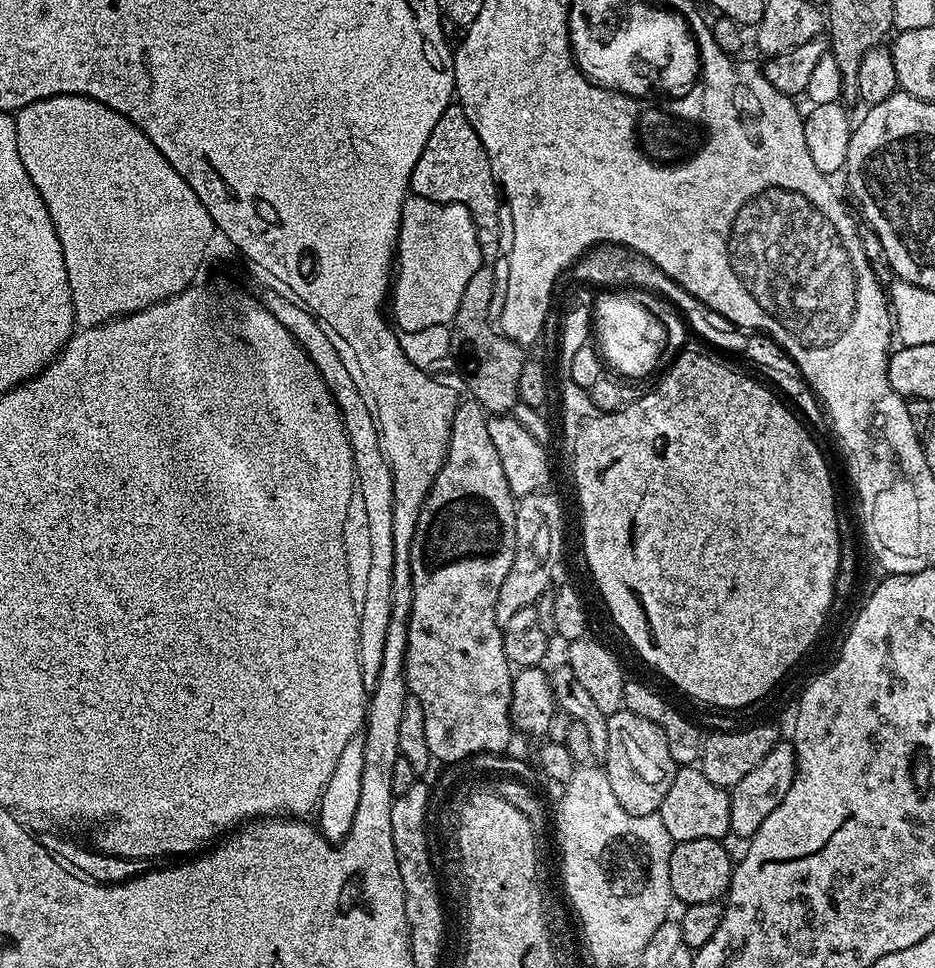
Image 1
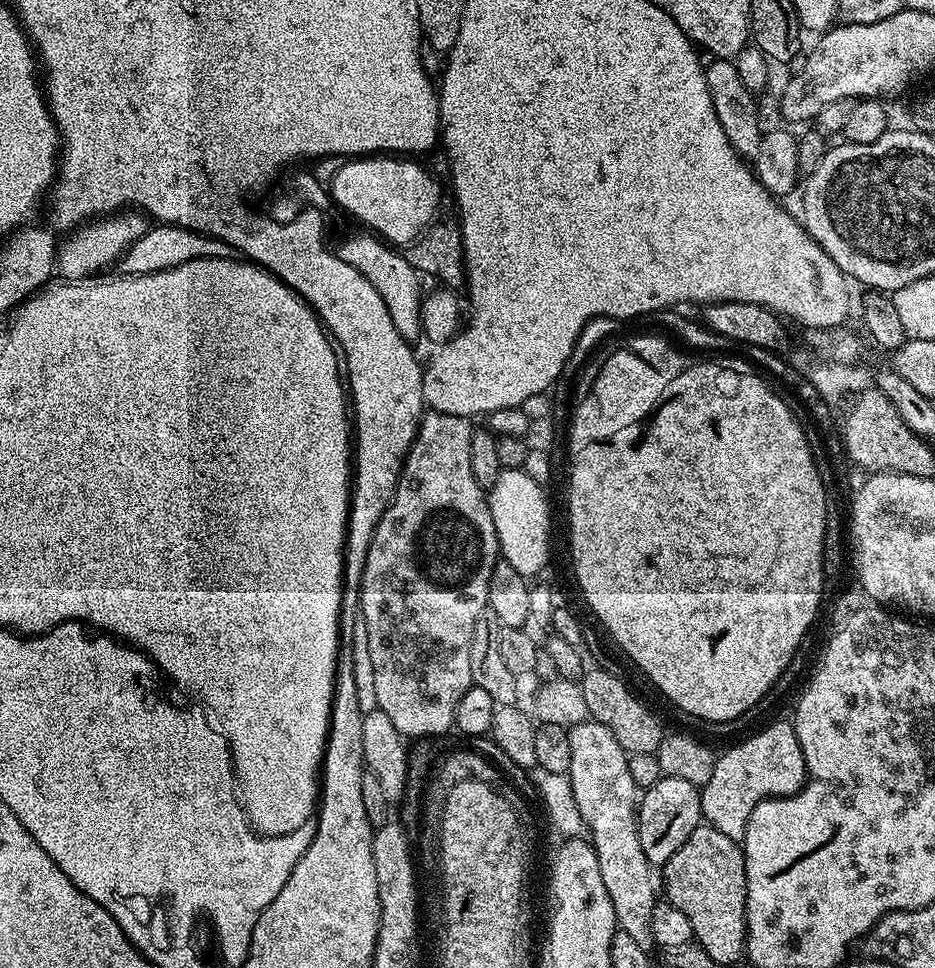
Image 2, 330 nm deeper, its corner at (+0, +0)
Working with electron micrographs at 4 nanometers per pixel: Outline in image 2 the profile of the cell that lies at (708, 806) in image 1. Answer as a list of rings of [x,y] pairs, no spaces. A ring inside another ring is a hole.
[[[661,775],[654,786],[643,789],[636,810],[636,829],[642,842],[642,854],[646,854],[653,866],[665,864],[701,823],[700,788],[694,782]]]

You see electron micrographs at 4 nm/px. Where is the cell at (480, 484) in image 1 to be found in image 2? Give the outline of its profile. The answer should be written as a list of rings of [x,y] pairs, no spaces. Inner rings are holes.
[[[425,411],[420,417],[420,429],[416,431],[416,440],[412,449],[404,458],[404,468],[400,472],[400,481],[396,487],[394,498],[376,524],[370,542],[370,550],[366,554],[366,566],[362,574],[361,598],[362,614],[368,627],[369,650],[371,665],[374,666],[375,693],[377,707],[398,726],[401,736],[405,738],[443,737],[447,728],[455,725],[455,712],[458,704],[473,686],[472,683],[472,639],[478,634],[476,623],[480,615],[485,615],[488,606],[488,587],[490,574],[494,574],[494,566],[501,559],[498,534],[494,530],[494,518],[490,518],[490,506],[486,489],[478,486],[478,478],[474,478],[474,470],[470,470],[470,442],[474,431],[473,421],[467,416],[458,414],[442,414],[441,412]]]

